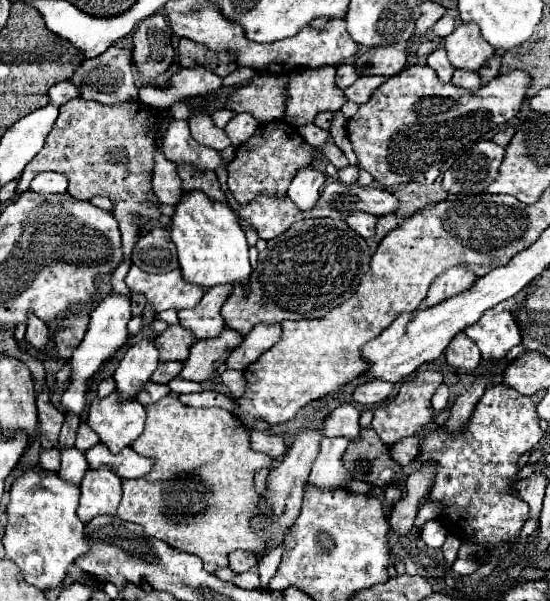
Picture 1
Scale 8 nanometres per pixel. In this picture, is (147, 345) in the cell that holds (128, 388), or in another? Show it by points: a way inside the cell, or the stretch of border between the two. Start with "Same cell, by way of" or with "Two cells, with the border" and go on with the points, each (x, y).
Same cell, by way of (126, 386)

